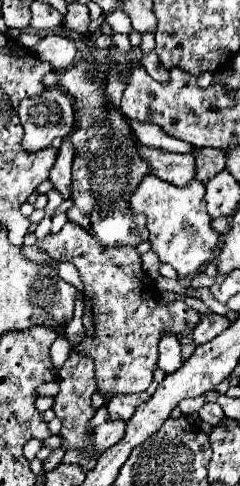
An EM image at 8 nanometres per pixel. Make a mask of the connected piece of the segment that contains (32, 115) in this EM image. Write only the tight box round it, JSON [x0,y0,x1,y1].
[19,90,73,152]

